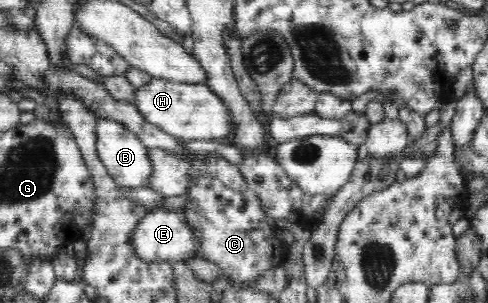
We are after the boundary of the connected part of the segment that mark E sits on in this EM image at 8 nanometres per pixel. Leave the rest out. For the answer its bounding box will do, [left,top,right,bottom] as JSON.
[131,208,199,261]

